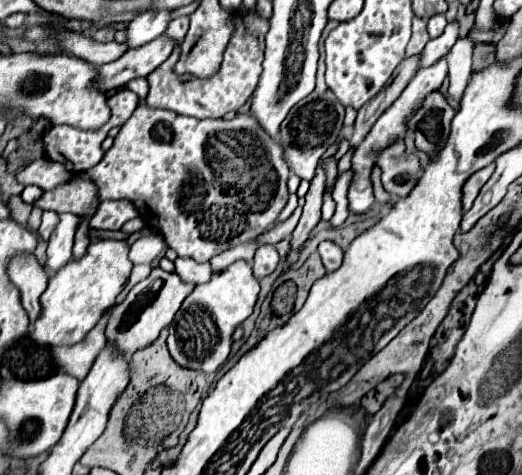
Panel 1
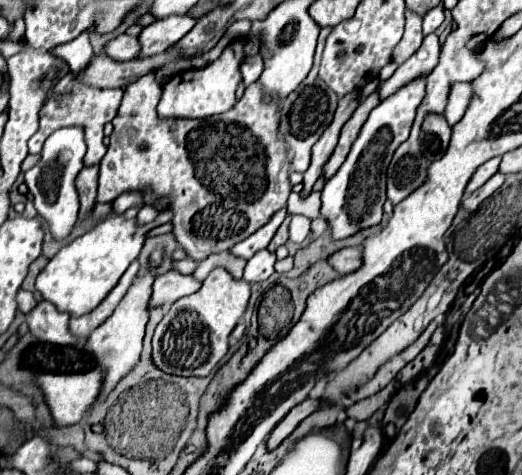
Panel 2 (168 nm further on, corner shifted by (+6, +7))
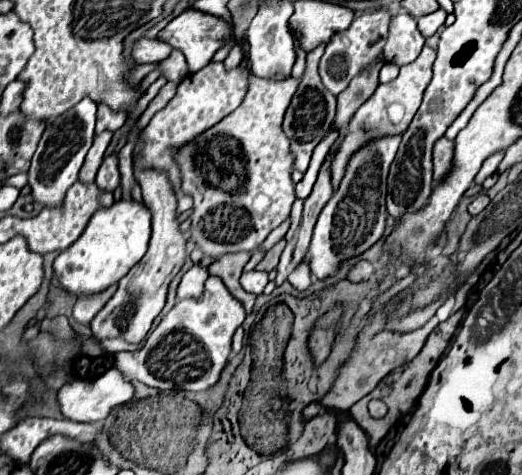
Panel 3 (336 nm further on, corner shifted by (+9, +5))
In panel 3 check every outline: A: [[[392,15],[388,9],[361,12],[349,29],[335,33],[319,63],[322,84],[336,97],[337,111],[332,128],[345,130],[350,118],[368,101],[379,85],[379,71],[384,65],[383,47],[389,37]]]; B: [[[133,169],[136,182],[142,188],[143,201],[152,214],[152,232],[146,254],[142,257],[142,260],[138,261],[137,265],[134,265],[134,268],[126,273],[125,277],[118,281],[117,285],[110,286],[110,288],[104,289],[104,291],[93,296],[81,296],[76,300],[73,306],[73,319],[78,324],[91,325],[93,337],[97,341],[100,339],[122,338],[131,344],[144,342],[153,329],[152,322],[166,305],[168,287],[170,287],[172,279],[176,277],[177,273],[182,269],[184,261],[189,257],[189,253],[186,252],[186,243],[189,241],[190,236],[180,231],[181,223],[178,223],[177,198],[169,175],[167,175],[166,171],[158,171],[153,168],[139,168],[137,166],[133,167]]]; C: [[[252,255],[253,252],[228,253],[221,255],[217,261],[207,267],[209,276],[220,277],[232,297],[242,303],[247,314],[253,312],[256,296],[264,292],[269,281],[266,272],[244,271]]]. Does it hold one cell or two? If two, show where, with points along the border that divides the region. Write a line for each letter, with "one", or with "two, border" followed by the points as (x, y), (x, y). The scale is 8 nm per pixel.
A: two, border (382, 53), (355, 76), (336, 97)
B: two, border (116, 285), (114, 292), (89, 323)
C: two, border (244, 271), (239, 276), (238, 282), (245, 290), (256, 295)

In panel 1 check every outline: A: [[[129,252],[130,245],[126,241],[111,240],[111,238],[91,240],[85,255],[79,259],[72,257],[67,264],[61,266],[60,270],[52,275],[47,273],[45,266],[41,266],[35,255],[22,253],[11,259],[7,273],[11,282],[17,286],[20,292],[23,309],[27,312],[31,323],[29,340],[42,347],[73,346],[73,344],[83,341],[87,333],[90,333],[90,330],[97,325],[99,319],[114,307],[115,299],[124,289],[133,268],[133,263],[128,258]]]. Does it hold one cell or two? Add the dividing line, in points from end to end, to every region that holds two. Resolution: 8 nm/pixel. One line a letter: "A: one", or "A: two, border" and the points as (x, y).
A: two, border (50, 275), (45, 289), (39, 296), (41, 312), (31, 324)

